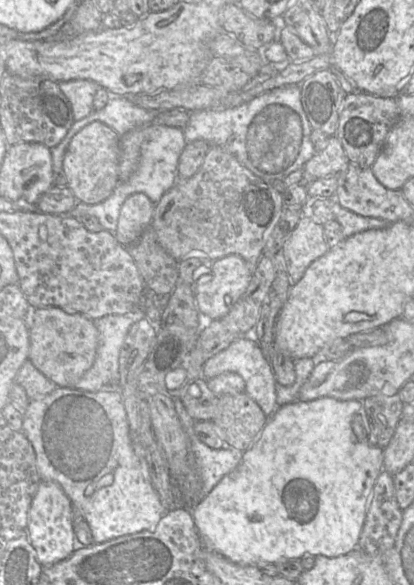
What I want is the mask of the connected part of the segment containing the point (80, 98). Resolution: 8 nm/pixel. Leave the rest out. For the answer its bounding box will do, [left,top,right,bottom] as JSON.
[58,79,100,120]

